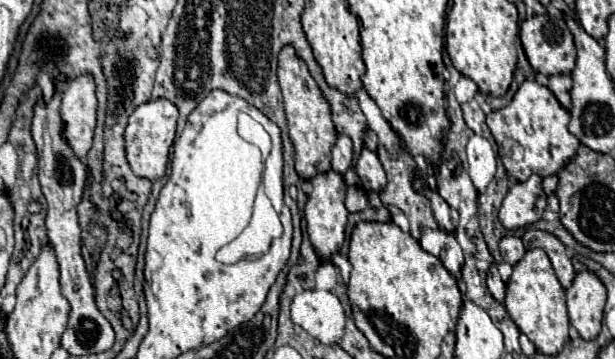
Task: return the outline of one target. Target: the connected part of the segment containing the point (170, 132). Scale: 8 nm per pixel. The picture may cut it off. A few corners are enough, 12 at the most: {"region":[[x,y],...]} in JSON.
{"region":[[150,99],[128,117],[126,157],[138,177],[166,175],[178,107]]}

